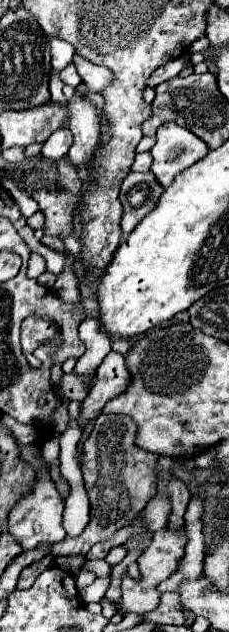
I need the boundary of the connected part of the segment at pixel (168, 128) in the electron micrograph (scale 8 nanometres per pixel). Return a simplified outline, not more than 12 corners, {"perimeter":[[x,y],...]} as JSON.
{"perimeter":[[176,123],[162,125],[152,173],[168,187],[210,151]]}

